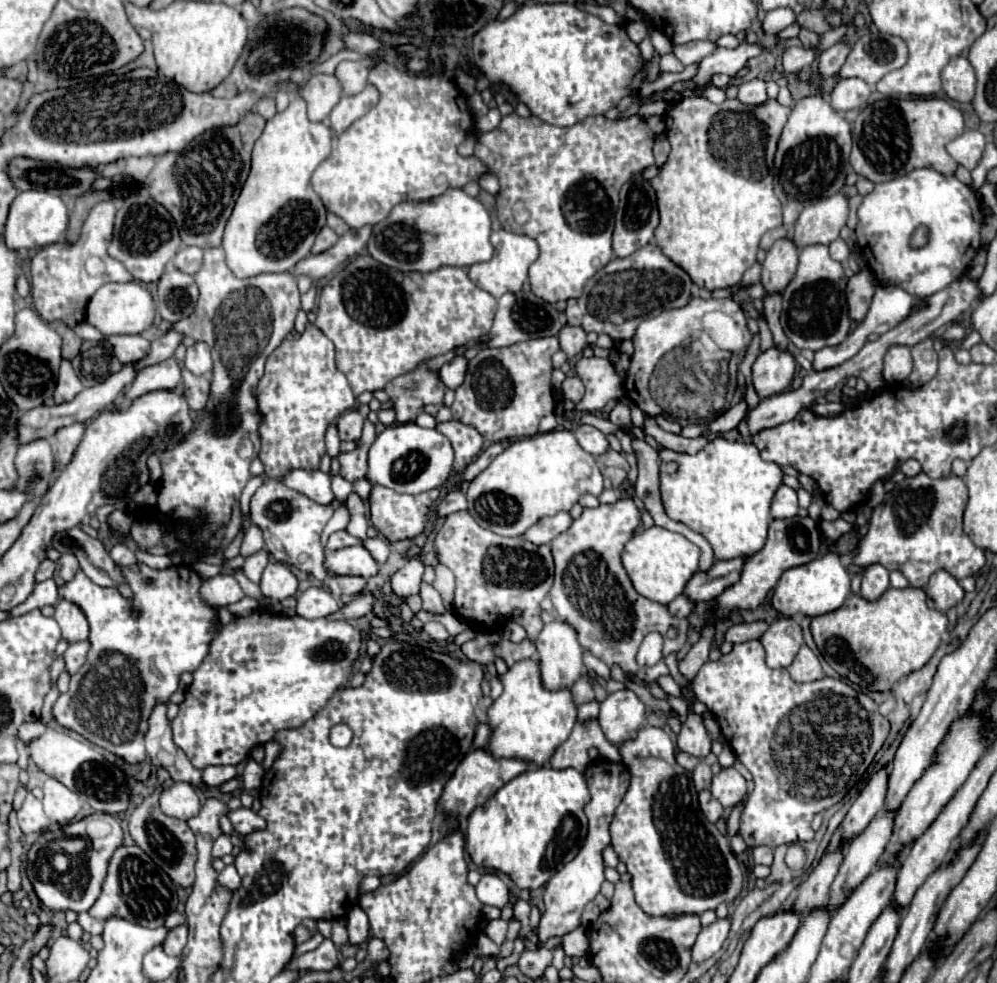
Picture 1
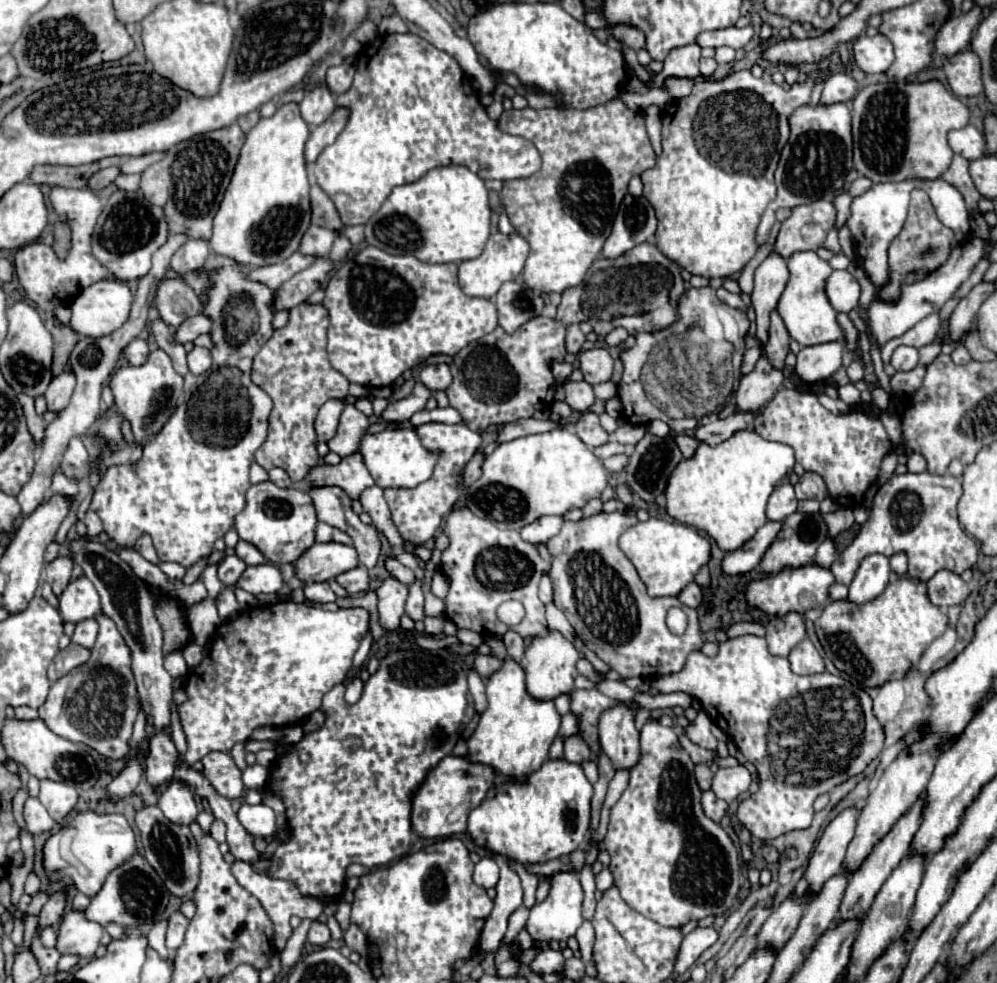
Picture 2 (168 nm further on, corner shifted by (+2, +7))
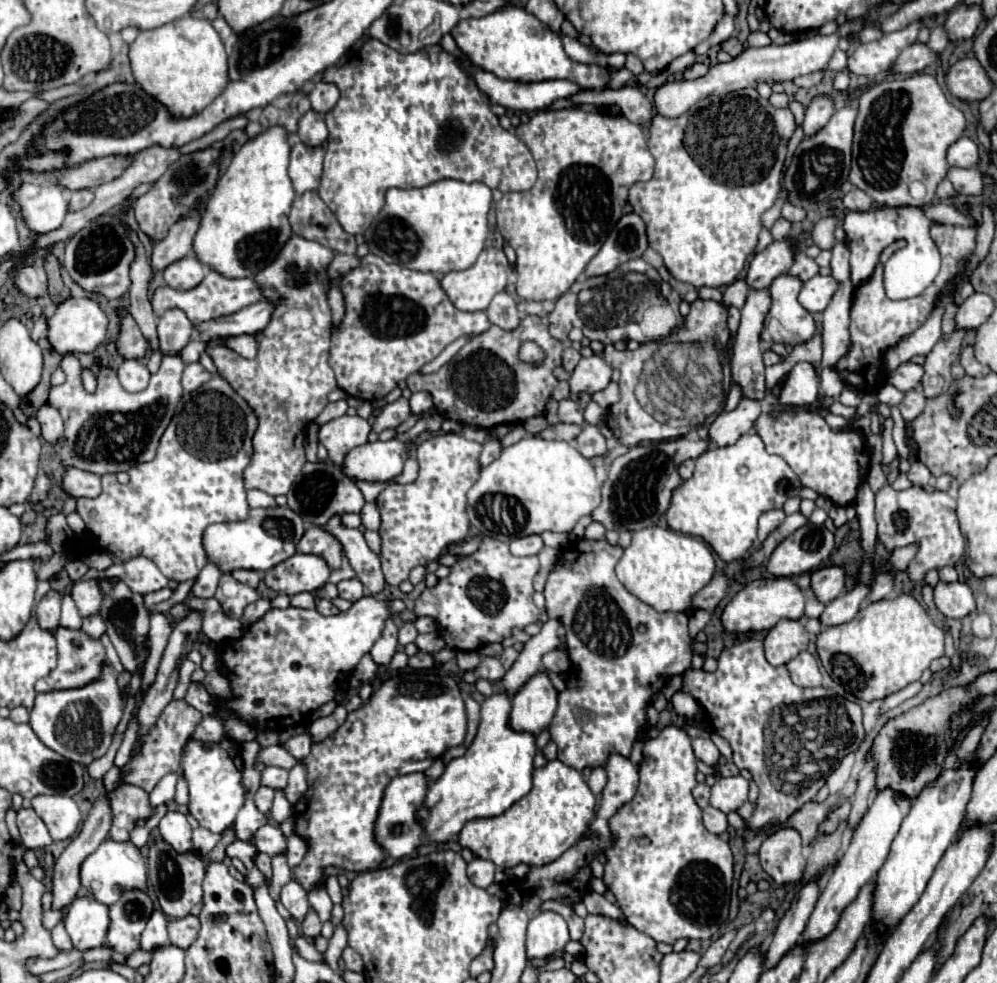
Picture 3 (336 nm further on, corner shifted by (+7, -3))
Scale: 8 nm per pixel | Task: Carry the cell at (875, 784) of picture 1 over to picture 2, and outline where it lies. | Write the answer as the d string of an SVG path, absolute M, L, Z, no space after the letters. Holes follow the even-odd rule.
M847 808L827 824L805 870L807 888L813 888L813 896L821 890L821 884L825 884L829 876L841 872L847 846L855 834L857 814L857 808Z

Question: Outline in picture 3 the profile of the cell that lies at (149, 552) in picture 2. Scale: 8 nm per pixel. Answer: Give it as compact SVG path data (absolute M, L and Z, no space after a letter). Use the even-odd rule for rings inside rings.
M136 556L128 562L118 562L112 568L108 568L106 572L90 570L90 576L96 576L96 574L116 576L122 582L126 582L132 590L136 590L138 594L156 592L156 590L162 590L168 584L168 578L156 568L154 562L150 562L144 556Z

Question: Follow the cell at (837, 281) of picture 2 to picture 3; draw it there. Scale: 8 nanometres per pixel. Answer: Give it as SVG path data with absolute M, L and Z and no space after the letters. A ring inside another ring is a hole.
M814 276L804 284L804 290L800 292L800 304L806 310L812 310L812 314L820 314L830 304L832 296L838 292L840 282L832 276Z

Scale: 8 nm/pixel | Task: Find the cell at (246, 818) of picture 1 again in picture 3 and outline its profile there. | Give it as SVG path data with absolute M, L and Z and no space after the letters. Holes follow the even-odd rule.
M264 824L256 836L252 838L252 844L258 848L258 852L266 852L268 856L280 854L286 850L286 838L280 828L274 828L270 824Z

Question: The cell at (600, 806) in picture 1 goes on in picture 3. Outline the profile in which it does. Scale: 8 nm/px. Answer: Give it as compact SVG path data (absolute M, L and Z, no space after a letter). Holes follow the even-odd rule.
M540 912L528 924L526 954L528 958L546 958L562 952L570 942L566 920L558 912Z

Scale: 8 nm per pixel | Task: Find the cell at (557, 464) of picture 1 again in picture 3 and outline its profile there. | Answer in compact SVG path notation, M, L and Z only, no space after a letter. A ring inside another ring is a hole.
M524 436L518 444L504 448L490 466L482 468L478 482L468 492L466 512L476 532L510 542L512 538L522 538L530 534L570 532L582 516L600 506L600 498L600 484L594 476L592 464L570 442Z

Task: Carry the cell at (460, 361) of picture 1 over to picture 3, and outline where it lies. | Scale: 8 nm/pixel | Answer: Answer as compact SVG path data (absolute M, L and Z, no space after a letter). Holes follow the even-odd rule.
M414 392L410 396L410 406L412 406L412 414L420 414L424 410L430 410L434 406L434 402L428 392Z

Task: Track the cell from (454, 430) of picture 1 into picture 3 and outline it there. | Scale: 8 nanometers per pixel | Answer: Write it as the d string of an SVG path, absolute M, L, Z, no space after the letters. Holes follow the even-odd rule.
M444 434L430 438L418 446L418 478L412 484L388 484L376 498L378 510L382 508L382 532L378 530L378 534L382 536L382 572L392 588L398 588L404 580L408 580L408 574L414 566L426 566L428 562L438 560L438 556L446 550L448 544L466 540L470 524L466 516L466 494L480 474L480 450L482 446L478 442L466 440L460 434Z

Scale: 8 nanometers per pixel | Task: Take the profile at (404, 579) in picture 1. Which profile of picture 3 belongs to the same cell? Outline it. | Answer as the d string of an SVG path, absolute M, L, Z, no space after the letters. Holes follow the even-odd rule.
M388 618L386 626L382 630L382 636L376 640L376 644L370 650L374 662L388 666L392 656L396 654L396 644L398 644L398 626L394 624L394 620Z

